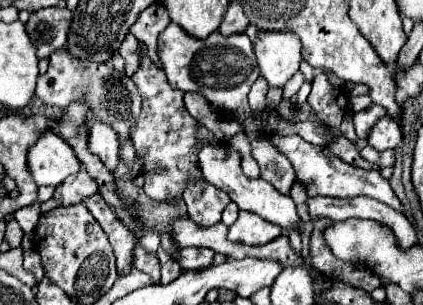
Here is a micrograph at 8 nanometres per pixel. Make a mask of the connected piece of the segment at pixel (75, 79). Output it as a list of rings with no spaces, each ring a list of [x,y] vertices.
[[[67,48],[55,50],[49,56],[49,68],[45,74],[37,80],[37,98],[41,98],[49,106],[57,106],[61,110],[67,110],[69,104],[81,102],[89,108],[95,120],[107,122],[119,136],[119,158],[127,168],[133,168],[137,154],[135,146],[131,142],[131,128],[137,122],[137,116],[141,114],[141,94],[135,86],[135,82],[125,74],[115,70],[109,62],[89,62],[81,58],[73,58]]]

